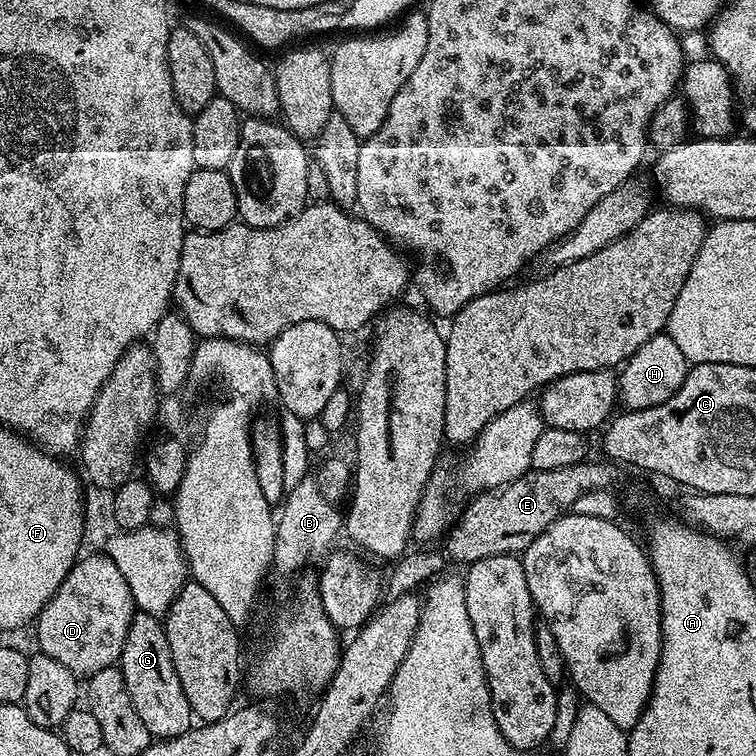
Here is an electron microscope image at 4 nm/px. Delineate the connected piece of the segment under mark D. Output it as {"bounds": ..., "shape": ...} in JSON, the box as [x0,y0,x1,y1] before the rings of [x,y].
{"bounds":[34,554,138,678],"shape":[[[105,554],[86,556],[77,559],[70,574],[66,574],[62,586],[58,586],[54,598],[46,602],[46,606],[34,621],[36,640],[40,643],[39,651],[54,658],[54,662],[62,662],[62,666],[66,666],[66,670],[70,670],[78,678],[90,678],[98,670],[106,670],[119,661],[126,634],[130,634],[132,617],[138,611],[135,601],[132,600],[130,586],[126,584],[121,571],[111,558]]]}

